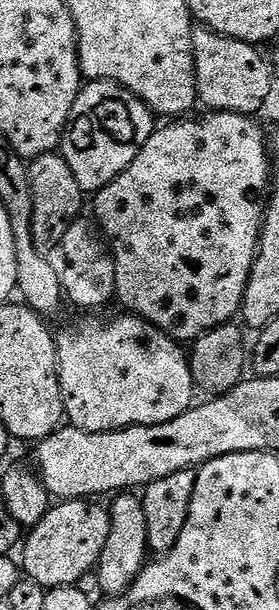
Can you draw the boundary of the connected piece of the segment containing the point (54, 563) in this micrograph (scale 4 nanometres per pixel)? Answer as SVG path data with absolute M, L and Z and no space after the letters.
M64 500L59 504L53 505L52 509L48 511L47 516L45 516L42 521L37 524L37 526L31 527L27 531L26 537L22 542L22 550L24 546L24 558L22 557L22 570L23 573L30 579L34 580L38 584L42 584L45 590L50 591L54 588L62 588L63 586L75 586L77 584L83 583L83 578L93 573L96 568L96 561L102 556L102 548L106 548L106 536L110 536L110 516L108 515L107 509L102 505L95 506L97 503L92 500Z

